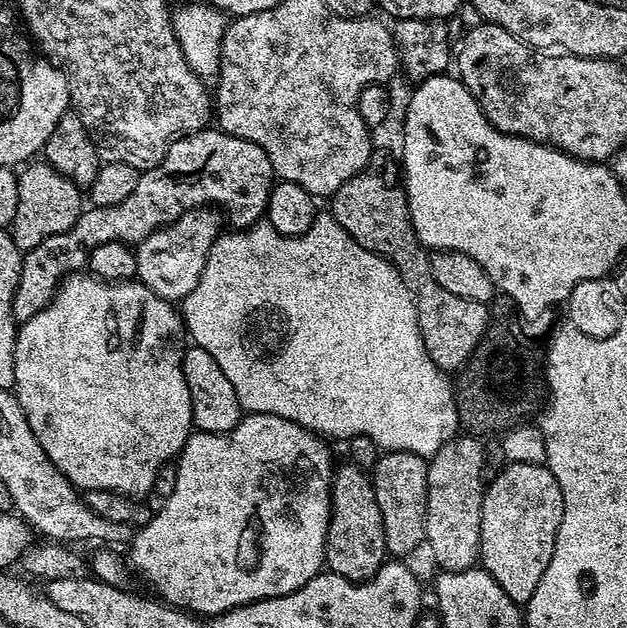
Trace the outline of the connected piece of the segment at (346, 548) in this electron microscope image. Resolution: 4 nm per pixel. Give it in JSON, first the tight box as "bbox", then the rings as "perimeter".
{"bbox":[325,464,387,576],"perimeter":[[[356,464],[348,465],[341,466],[334,472],[333,482],[329,486],[329,527],[325,537],[325,562],[334,574],[365,576],[374,569],[373,558],[381,560],[387,554],[383,516],[379,512],[379,500],[375,500],[370,475]]]}

